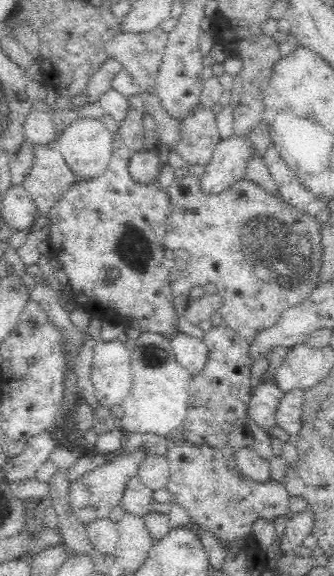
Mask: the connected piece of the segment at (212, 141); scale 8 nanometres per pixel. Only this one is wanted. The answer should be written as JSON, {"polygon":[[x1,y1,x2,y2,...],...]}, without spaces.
{"polygon":[[198,106,184,121,180,121,182,137,176,151,186,163,205,166,212,161,214,149,222,141,216,114,214,108]]}

